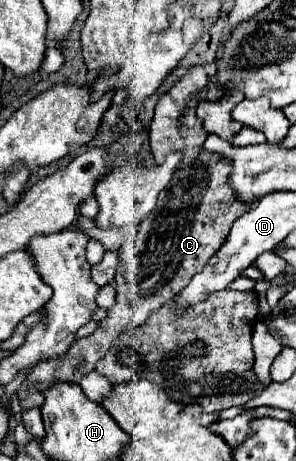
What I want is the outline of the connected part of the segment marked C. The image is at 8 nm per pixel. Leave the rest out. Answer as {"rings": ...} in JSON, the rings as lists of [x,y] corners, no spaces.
{"rings":[[[202,151],[202,155],[194,163],[180,165],[174,171],[170,185],[158,195],[154,211],[140,225],[136,239],[136,243],[140,245],[138,275],[114,277],[116,305],[108,311],[108,317],[100,321],[100,327],[94,331],[94,335],[78,339],[66,353],[64,361],[42,361],[28,371],[18,391],[22,409],[42,407],[44,391],[54,387],[56,383],[80,383],[84,375],[94,371],[96,361],[106,355],[106,351],[112,347],[114,339],[120,337],[120,333],[124,333],[132,325],[146,323],[152,311],[158,311],[158,307],[174,299],[174,295],[180,293],[188,285],[188,281],[204,269],[210,257],[224,243],[232,223],[250,209],[250,205],[240,203],[228,187],[228,173],[230,161],[208,151]]]}

